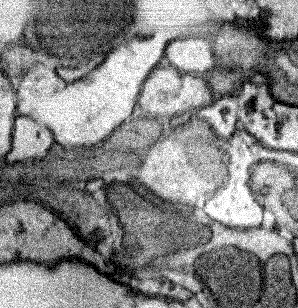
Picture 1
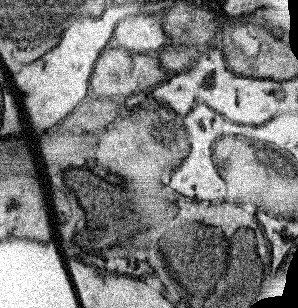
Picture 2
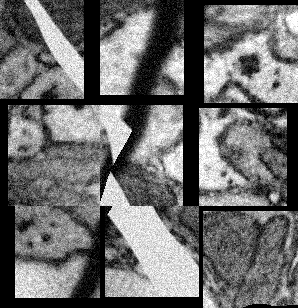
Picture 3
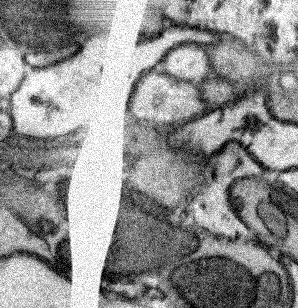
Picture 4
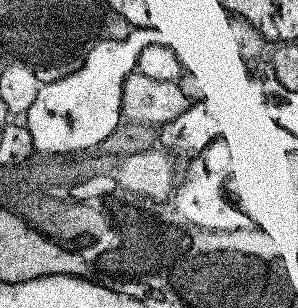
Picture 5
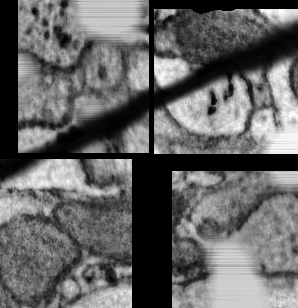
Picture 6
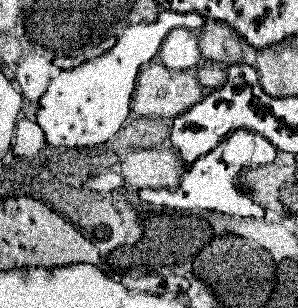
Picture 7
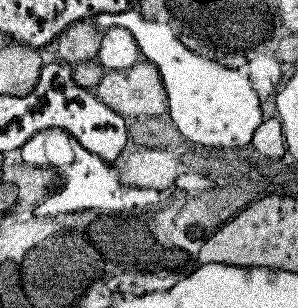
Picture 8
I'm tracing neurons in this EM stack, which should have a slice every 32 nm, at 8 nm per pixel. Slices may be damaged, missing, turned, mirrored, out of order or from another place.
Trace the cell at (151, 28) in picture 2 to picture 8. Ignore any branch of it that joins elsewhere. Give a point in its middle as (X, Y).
(118, 48)

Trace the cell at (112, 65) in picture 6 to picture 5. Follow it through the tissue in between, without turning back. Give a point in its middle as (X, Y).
(239, 34)

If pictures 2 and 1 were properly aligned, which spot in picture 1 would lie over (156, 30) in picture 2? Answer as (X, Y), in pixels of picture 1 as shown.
(205, 51)

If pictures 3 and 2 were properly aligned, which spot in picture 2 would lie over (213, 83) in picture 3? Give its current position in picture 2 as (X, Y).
(181, 102)

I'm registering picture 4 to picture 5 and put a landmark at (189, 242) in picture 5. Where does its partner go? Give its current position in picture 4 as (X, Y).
(196, 243)

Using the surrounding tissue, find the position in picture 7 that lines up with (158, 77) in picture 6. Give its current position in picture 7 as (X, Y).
(154, 47)

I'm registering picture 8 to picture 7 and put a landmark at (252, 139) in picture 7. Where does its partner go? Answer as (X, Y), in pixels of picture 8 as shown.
(45, 139)

